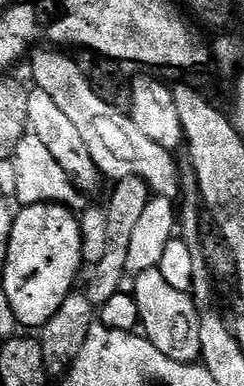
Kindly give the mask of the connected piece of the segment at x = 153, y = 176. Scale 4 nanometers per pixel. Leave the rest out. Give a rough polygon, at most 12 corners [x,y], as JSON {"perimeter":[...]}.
{"perimeter":[[35,50],[33,86],[76,125],[113,182],[175,200],[173,152],[101,99],[77,58]]}

